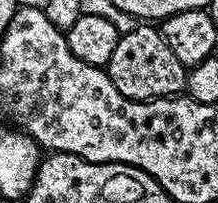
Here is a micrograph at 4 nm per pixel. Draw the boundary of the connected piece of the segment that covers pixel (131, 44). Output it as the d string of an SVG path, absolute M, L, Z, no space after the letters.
M137 24L134 30L120 35L115 44L115 52L111 52L111 60L107 67L111 84L132 102L149 102L152 98L171 98L180 95L187 86L187 68L179 64L175 52L167 48L167 40L163 40L160 29L153 24Z

